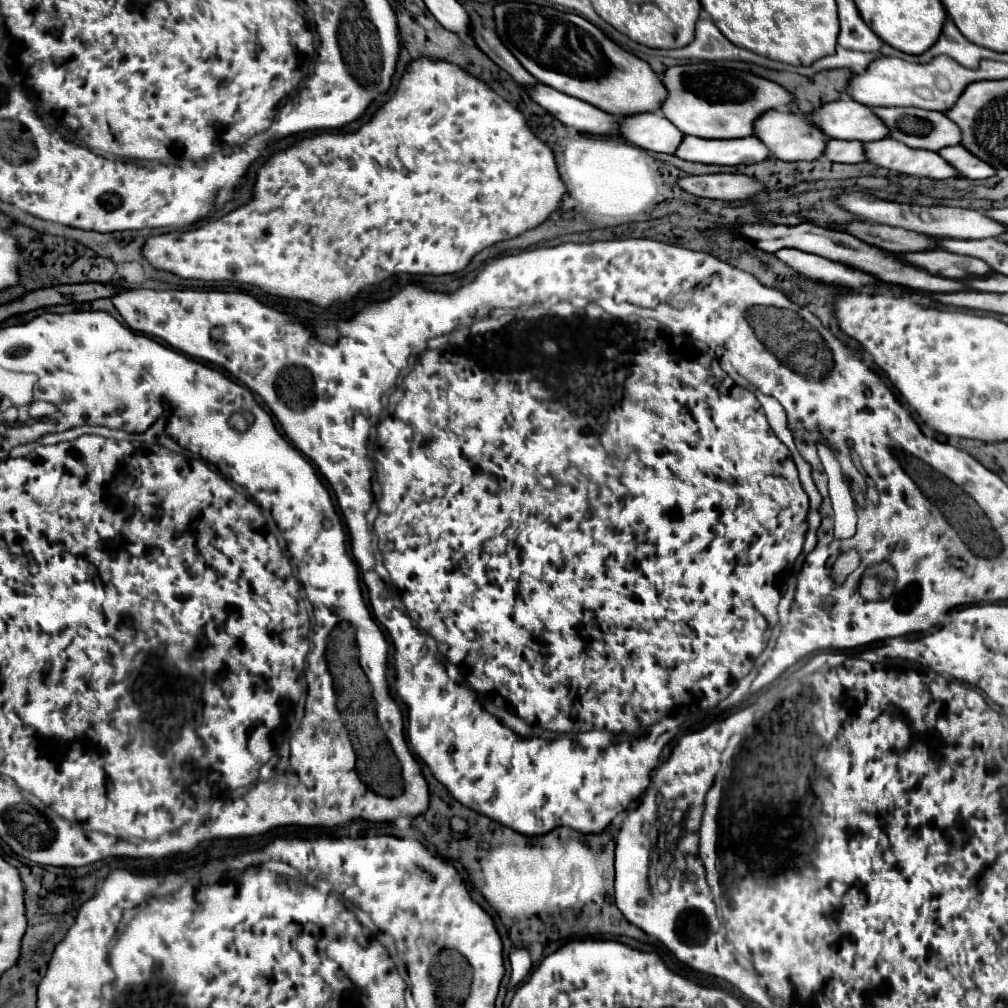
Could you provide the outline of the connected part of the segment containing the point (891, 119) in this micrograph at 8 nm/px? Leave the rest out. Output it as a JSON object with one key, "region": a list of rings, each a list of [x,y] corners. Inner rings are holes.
{"region":[[[873,107],[871,111],[875,113],[877,119],[881,119],[885,123],[891,139],[901,141],[911,149],[939,151],[943,147],[959,143],[959,129],[955,127],[955,123],[951,123],[939,111],[923,111],[923,109],[915,109],[915,107]]]}

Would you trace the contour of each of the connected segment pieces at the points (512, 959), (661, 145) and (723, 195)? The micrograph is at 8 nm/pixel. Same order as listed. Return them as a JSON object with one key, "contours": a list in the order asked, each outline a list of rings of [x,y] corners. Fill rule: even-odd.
{"contours":[[[[525,947],[511,951],[509,953],[509,963],[511,963],[511,983],[517,985],[517,983],[521,983],[527,977],[527,973],[531,969],[529,951]]],[[[647,111],[647,113],[635,113],[635,115],[621,117],[619,137],[647,151],[673,153],[683,133],[675,129],[671,121],[663,119],[663,115],[659,115],[657,111]]],[[[719,173],[719,175],[685,175],[679,179],[679,187],[697,197],[709,199],[723,199],[723,201],[737,201],[747,199],[765,189],[759,181],[747,175],[733,175],[733,173]]]]}

